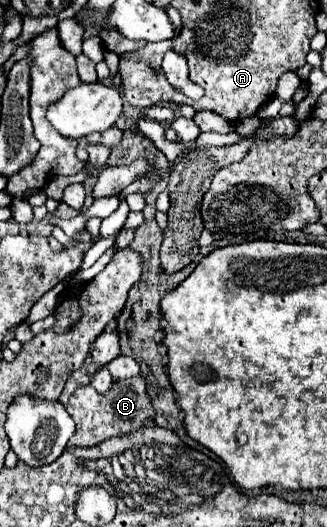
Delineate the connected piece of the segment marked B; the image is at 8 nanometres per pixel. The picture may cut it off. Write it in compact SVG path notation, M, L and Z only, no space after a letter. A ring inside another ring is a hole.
M144 375L114 381L106 395L100 395L92 385L82 385L70 397L66 411L76 421L76 433L68 441L68 447L92 447L106 439L132 433L136 429L142 429L146 425L146 421L152 421L156 415L156 411L150 403L150 397L146 393Z

